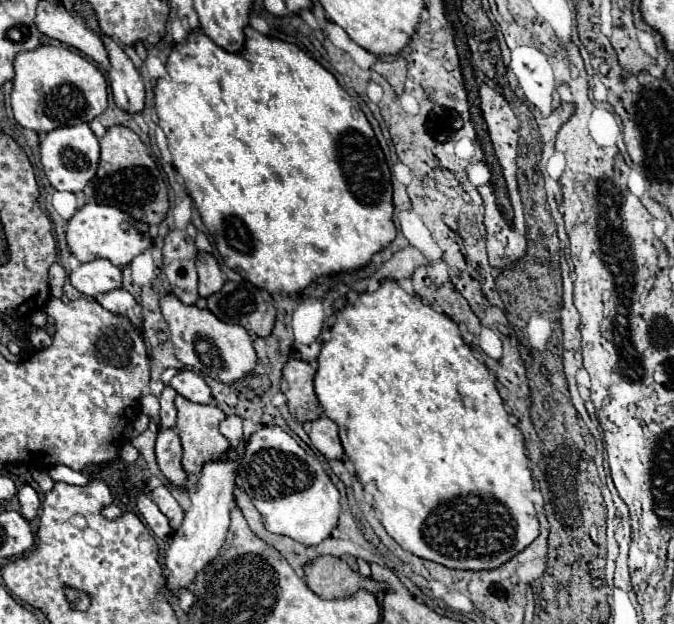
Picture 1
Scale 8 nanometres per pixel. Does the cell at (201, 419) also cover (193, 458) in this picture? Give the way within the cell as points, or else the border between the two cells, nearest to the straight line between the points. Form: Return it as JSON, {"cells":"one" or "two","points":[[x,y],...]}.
{"cells":"one","points":[[197,439]]}

